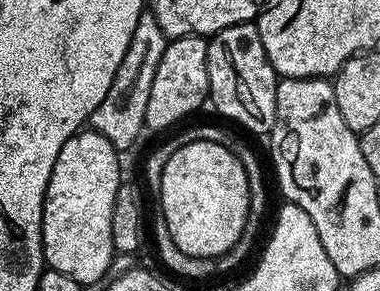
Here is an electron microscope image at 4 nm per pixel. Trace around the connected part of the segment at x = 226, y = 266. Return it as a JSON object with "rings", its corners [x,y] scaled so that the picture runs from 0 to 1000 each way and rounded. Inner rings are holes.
{"rings":[[[526,430],[521,436],[495,443],[416,502],[392,533],[379,567],[379,608],[387,636],[400,649],[400,660],[418,660],[424,643],[426,588],[434,581],[439,550],[458,533],[458,519],[468,519],[471,505],[489,502],[492,491],[521,485],[582,491],[582,498],[595,505],[600,515],[613,519],[616,533],[626,536],[629,553],[639,567],[639,581],[650,595],[653,663],[661,670],[661,691],[653,701],[647,773],[639,780],[637,808],[626,814],[624,835],[616,835],[616,849],[611,849],[605,863],[589,869],[587,880],[566,893],[571,935],[576,942],[600,938],[632,914],[642,890],[655,876],[668,842],[668,828],[695,739],[695,718],[700,711],[700,649],[695,643],[689,574],[671,526],[632,474],[611,464],[605,454],[589,450],[584,440],[568,430]]]}

